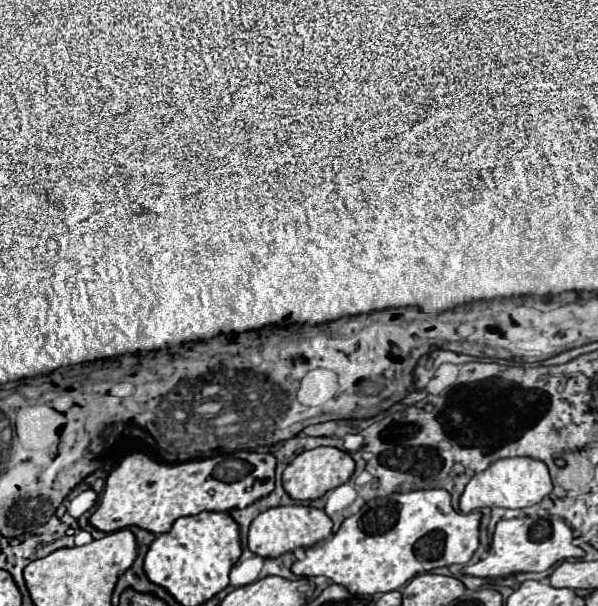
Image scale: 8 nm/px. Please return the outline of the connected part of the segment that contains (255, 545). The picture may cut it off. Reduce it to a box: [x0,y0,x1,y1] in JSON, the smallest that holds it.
[249,504,333,558]

